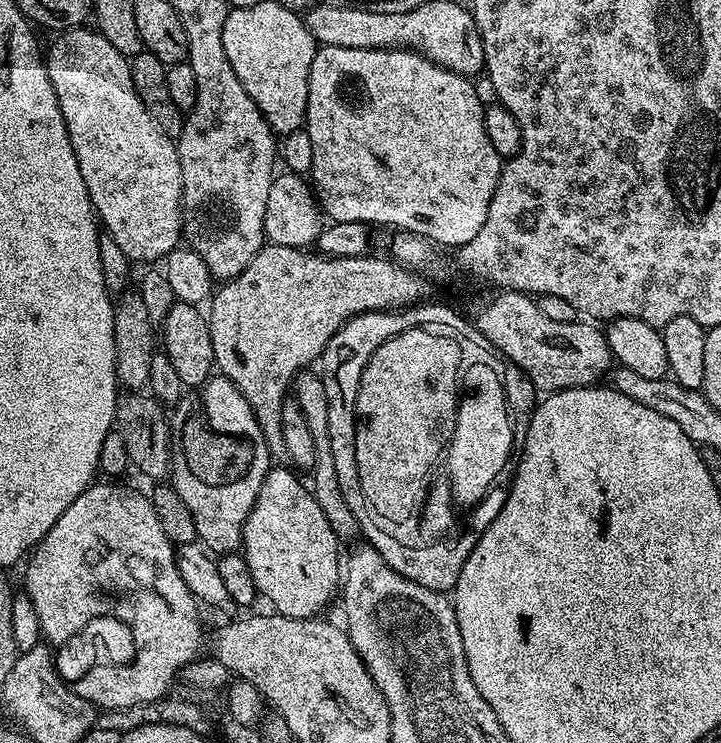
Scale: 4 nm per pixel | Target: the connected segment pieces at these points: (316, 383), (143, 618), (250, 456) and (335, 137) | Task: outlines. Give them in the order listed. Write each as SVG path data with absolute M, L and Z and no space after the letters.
M312 370L297 372L294 381L294 399L302 410L302 418L306 418L306 427L310 429L314 463L311 465L312 480L310 491L312 497L322 506L322 514L326 514L326 522L330 522L330 530L334 530L337 541L352 540L361 535L360 524L354 518L350 506L346 506L346 498L342 498L342 486L338 486L338 474L334 470L334 458L330 450L330 402L326 402L326 386L323 375L312 373Z
M93 482L88 485L88 489L82 494L78 494L78 498L74 498L74 502L70 502L70 506L66 506L66 510L62 510L62 514L58 518L58 522L54 522L54 526L50 526L50 530L40 539L40 543L36 545L34 551L27 557L26 565L28 569L24 572L23 591L28 593L30 602L34 606L34 614L40 623L40 631L43 639L49 645L59 646L64 643L72 635L78 634L80 630L92 619L100 616L113 616L120 619L129 627L133 634L133 642L136 643L136 654L128 664L116 665L110 663L96 664L89 672L86 673L81 680L74 684L76 692L86 702L90 702L98 710L109 708L112 712L120 712L123 708L132 708L135 704L155 705L157 701L165 699L169 695L167 693L172 688L172 683L177 683L178 677L184 669L201 655L200 643L204 640L204 632L200 629L200 612L198 609L198 601L192 596L190 590L186 586L186 582L182 580L176 565L176 551L171 540L162 530L162 522L158 522L158 514L154 510L151 499L147 495L144 496L140 492L135 492L132 488L123 488L120 482L106 482L110 484L100 484L101 482Z
M213 374L202 386L185 391L180 401L171 409L170 427L172 430L172 467L170 469L170 483L172 489L178 494L178 498L182 498L182 502L186 502L186 506L189 508L190 514L194 518L194 526L196 527L199 543L212 554L237 551L237 549L241 547L244 539L244 523L250 514L250 510L254 506L254 502L258 498L258 490L262 490L262 482L266 478L270 467L266 438L254 418L254 410L250 410L250 402L246 402L246 398L242 398L242 394L238 390L238 386L234 386L234 382L230 382L222 375Z
M317 47L308 79L306 129L313 147L310 180L314 185L323 215L332 222L362 222L369 226L389 224L392 230L417 232L437 246L443 246L443 244L459 246L470 242L470 238L474 238L474 234L482 230L482 222L486 222L486 210L490 210L490 202L494 198L494 190L502 167L502 158L496 153L494 146L490 146L490 137L486 134L485 105L480 104L480 96L472 84L475 83L469 77L446 70L434 61L427 60L419 52L407 48L354 50L353 48Z

